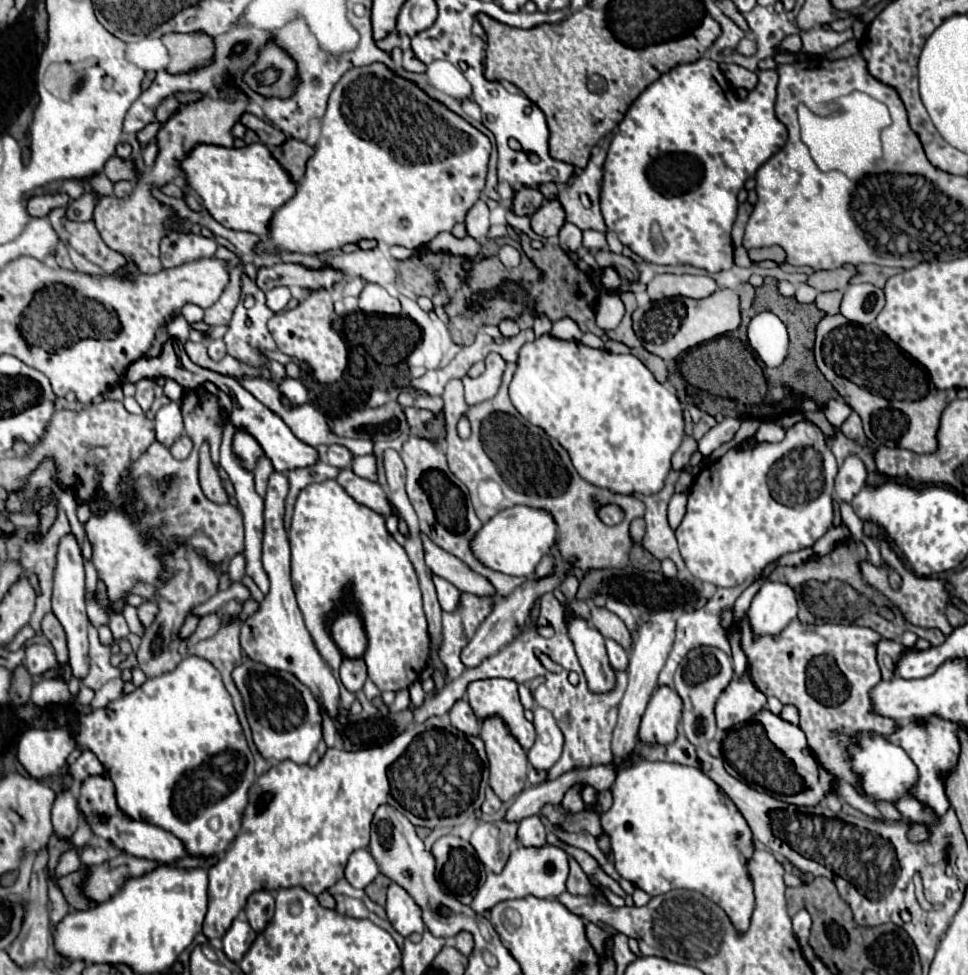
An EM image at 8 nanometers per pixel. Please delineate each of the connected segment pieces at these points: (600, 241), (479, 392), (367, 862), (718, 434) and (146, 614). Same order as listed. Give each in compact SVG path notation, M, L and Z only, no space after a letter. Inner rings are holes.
M586 230L586 232L584 232L584 248L588 248L588 250L602 250L602 248L608 248L606 236L604 236L602 232Z
M488 354L486 356L486 370L478 378L470 378L470 376L462 378L466 402L478 404L478 402L494 398L498 388L500 388L504 370L506 370L506 362L502 360L502 356Z
M356 850L348 858L344 876L354 888L366 888L378 876L378 864L368 850Z
M724 418L708 434L704 434L702 440L698 440L698 452L702 452L704 456L710 456L718 446L722 446L724 442L730 442L738 432L738 428L740 428L738 418Z
M142 602L140 606L138 606L138 618L140 618L140 622L142 622L142 626L146 628L146 626L150 626L150 622L154 620L154 616L156 616L156 612L158 612L158 608L156 608L156 604L154 602Z

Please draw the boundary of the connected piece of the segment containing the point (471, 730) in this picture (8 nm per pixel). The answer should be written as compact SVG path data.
M458 700L452 708L450 708L450 720L452 720L452 726L458 728L460 732L468 734L468 736L478 736L478 720L474 718L474 712L470 708L470 704L466 700Z

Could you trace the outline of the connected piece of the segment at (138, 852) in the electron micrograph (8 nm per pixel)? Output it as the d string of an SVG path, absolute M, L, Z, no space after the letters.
M100 774L100 776L88 776L78 792L78 808L82 818L88 822L90 830L94 832L94 836L104 838L106 842L110 842L116 850L132 854L136 858L146 858L146 860L154 860L154 862L174 862L180 860L182 856L186 856L186 850L182 846L182 842L172 836L170 832L152 826L148 822L142 820L132 820L128 818L116 802L114 796L114 784L108 776Z

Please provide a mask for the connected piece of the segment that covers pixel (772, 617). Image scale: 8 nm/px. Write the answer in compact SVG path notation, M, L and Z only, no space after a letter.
M762 584L748 608L748 618L756 634L778 634L796 614L798 598L786 584Z

